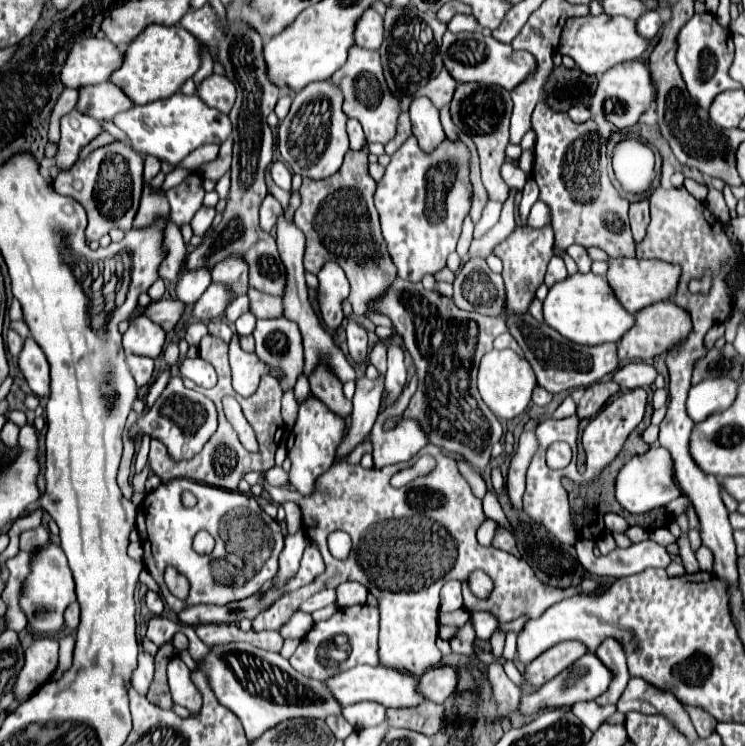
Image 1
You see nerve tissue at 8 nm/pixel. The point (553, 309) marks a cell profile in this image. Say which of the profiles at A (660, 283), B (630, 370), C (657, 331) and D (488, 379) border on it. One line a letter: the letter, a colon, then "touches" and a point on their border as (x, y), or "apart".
A: touches (617, 297)
B: apart
C: touches (629, 329)
D: apart

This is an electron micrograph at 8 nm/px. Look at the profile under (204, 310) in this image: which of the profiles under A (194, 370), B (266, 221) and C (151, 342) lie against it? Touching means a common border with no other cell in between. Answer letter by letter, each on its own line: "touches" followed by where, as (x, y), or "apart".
A: apart
B: apart
C: apart

